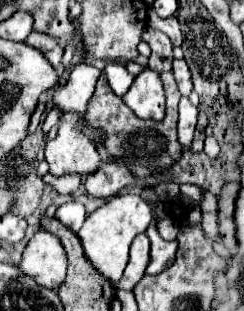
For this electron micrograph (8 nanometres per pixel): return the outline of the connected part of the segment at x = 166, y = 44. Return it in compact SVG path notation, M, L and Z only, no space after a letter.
M148 28L144 32L142 40L152 48L152 56L150 56L148 66L152 70L156 70L164 82L164 90L166 90L166 116L164 116L164 120L154 124L154 120L136 118L134 112L130 112L128 106L122 102L122 98L112 92L112 88L106 82L106 76L98 78L94 96L88 100L88 106L86 106L88 126L94 128L96 132L102 132L102 136L106 134L106 140L102 140L102 144L96 144L100 158L104 162L126 164L134 178L148 178L148 176L156 174L156 168L170 168L170 166L178 164L182 158L182 146L178 144L178 138L176 138L180 92L178 92L174 76L172 76L172 60L174 60L172 42L166 34L152 30L152 28Z

